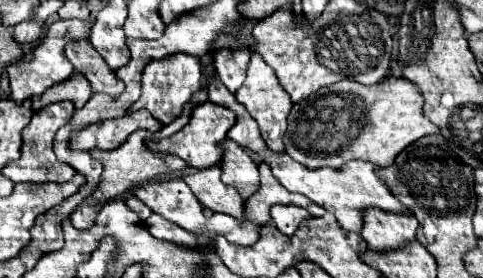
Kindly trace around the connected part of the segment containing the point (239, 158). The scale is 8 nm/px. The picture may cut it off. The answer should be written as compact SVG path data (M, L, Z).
M227 139L223 143L223 183L233 185L243 201L247 201L259 189L259 171L257 165L251 161L247 151Z

